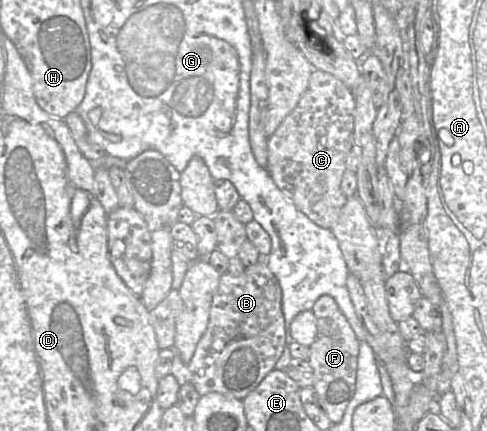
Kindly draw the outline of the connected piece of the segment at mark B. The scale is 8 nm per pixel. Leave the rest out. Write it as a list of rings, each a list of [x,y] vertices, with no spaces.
[[[266,262],[246,267],[240,275],[222,274],[212,299],[207,329],[187,365],[191,384],[201,396],[216,392],[242,401],[268,373],[276,369],[278,360],[289,349],[289,343],[295,342],[289,337],[288,326],[282,311],[280,284]]]

